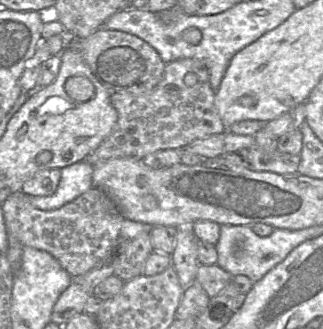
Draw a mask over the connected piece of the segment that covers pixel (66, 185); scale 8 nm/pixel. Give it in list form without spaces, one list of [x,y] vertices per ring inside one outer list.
[[[77,162],[61,169],[61,178],[54,194],[29,196],[30,203],[37,209],[51,211],[73,201],[93,187],[93,166],[88,162]]]

